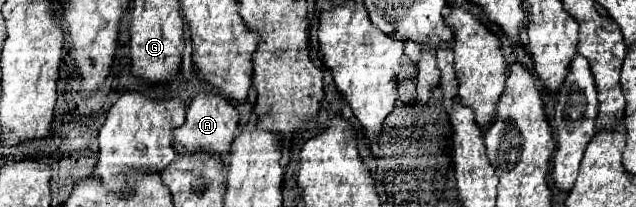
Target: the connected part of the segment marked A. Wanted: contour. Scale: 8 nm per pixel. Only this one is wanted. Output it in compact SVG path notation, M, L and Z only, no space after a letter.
M201 91L189 103L187 113L185 113L185 123L181 127L173 129L173 145L175 145L177 153L207 151L207 153L227 155L237 129L239 129L239 113L237 113L235 105L229 99L219 97L217 93Z

